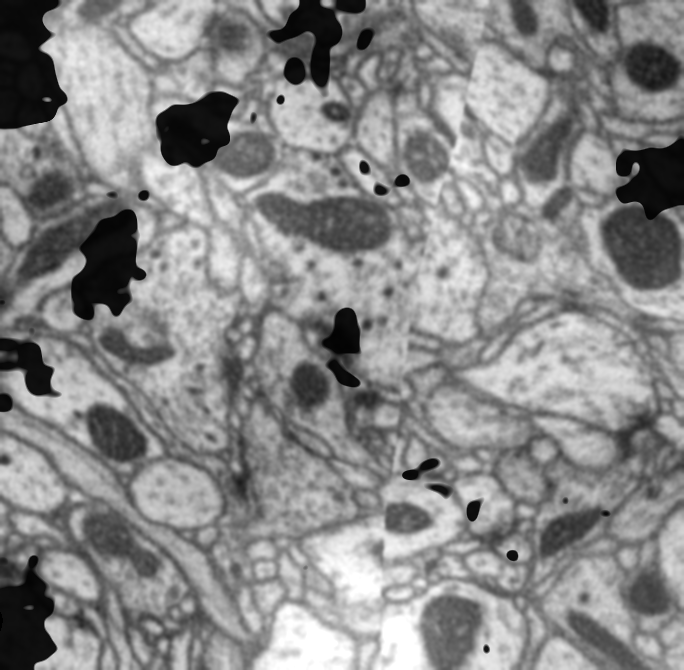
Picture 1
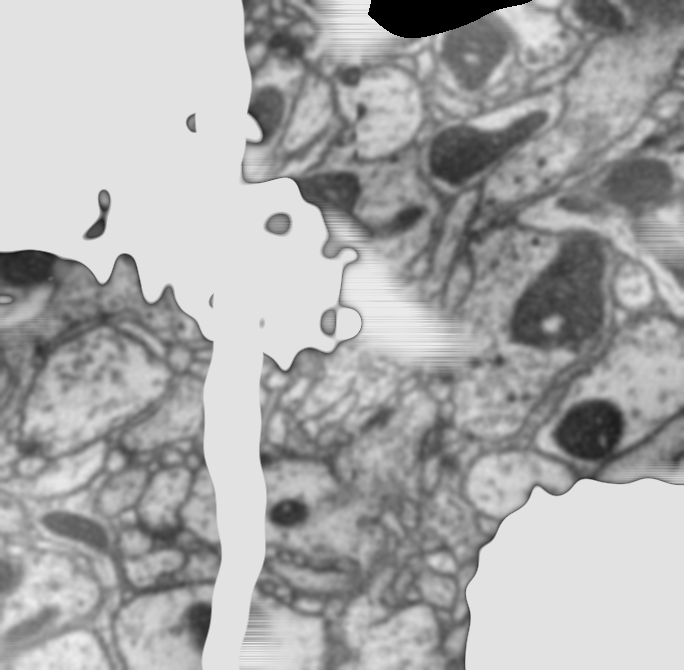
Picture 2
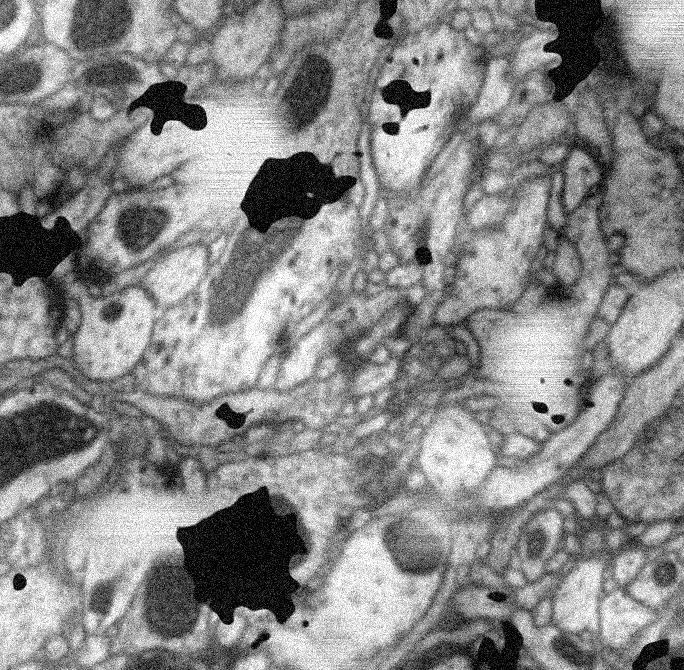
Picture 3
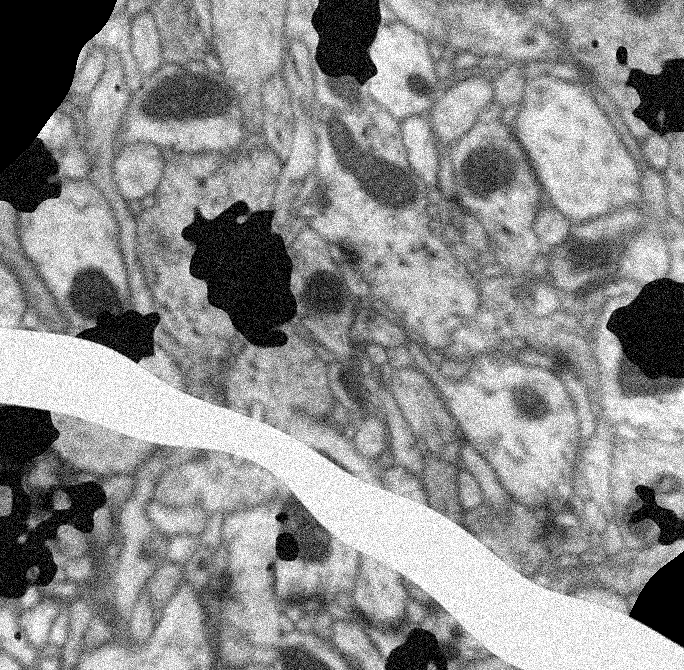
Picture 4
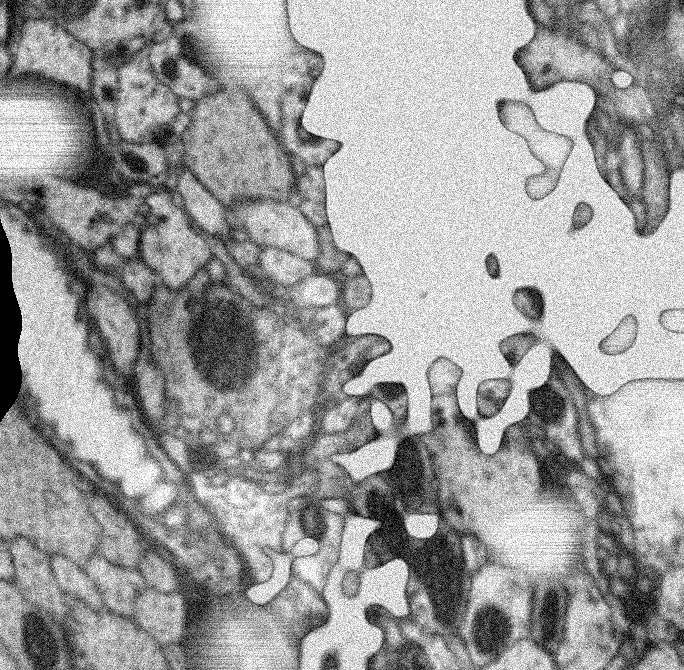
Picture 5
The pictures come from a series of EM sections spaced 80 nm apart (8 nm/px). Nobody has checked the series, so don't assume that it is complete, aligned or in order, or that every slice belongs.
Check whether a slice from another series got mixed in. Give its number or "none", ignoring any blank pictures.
5

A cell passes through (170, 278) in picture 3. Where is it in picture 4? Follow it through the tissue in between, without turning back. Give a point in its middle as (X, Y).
(455, 114)

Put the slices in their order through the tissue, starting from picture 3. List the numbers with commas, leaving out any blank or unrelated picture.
3, 2, 1, 4

